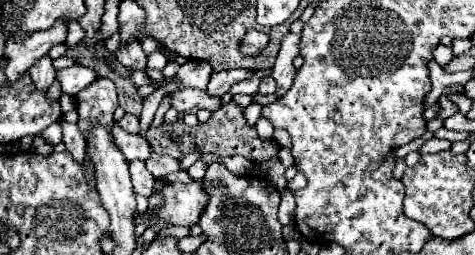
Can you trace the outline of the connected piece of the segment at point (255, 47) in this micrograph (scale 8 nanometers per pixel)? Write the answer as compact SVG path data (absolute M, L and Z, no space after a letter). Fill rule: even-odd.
M251 29L251 31L247 31L247 35L245 35L245 39L243 39L241 51L243 51L245 55L255 55L255 53L259 53L267 43L269 43L269 35Z

